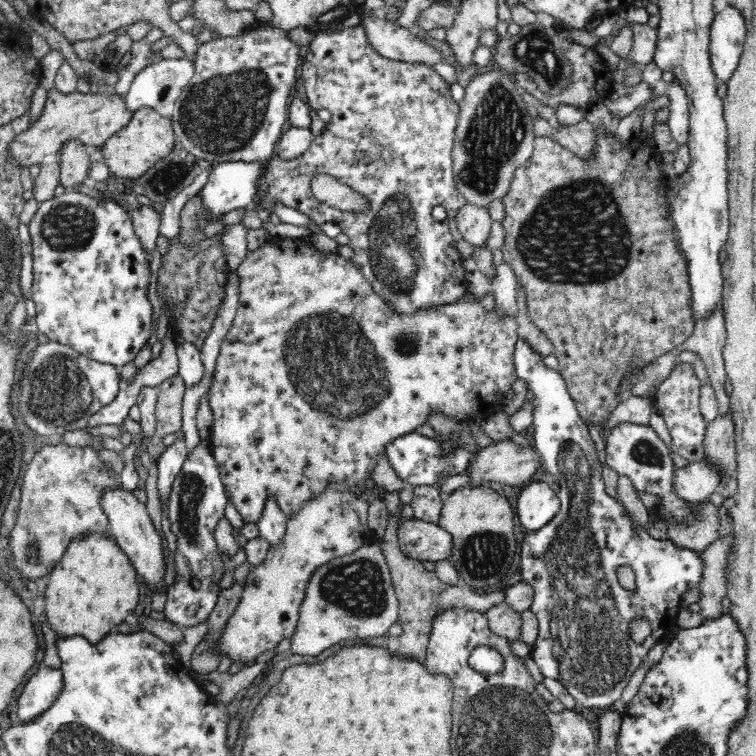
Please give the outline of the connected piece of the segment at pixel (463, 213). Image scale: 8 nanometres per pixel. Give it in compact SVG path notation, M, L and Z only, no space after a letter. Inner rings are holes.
M468 203L460 210L455 222L466 242L474 248L487 246L493 222L487 208L474 207Z

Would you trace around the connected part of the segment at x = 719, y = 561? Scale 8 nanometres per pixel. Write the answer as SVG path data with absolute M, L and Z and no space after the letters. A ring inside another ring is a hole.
M732 535L720 537L700 553L700 557L704 560L704 574L698 584L703 594L699 605L704 621L718 621L725 614L722 605L722 598L726 596L723 568L729 548L733 545L732 541Z

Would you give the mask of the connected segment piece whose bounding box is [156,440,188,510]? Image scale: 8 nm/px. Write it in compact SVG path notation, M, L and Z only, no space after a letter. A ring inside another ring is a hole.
M176 441L168 446L157 460L158 476L156 488L161 510L164 510L164 506L169 504L174 480L182 472L182 466L184 466L187 454L185 441Z

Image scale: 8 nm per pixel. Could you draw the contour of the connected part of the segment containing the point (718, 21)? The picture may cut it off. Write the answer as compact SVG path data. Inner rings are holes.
M729 5L716 13L709 32L709 53L713 73L724 86L738 68L746 35L740 7Z

